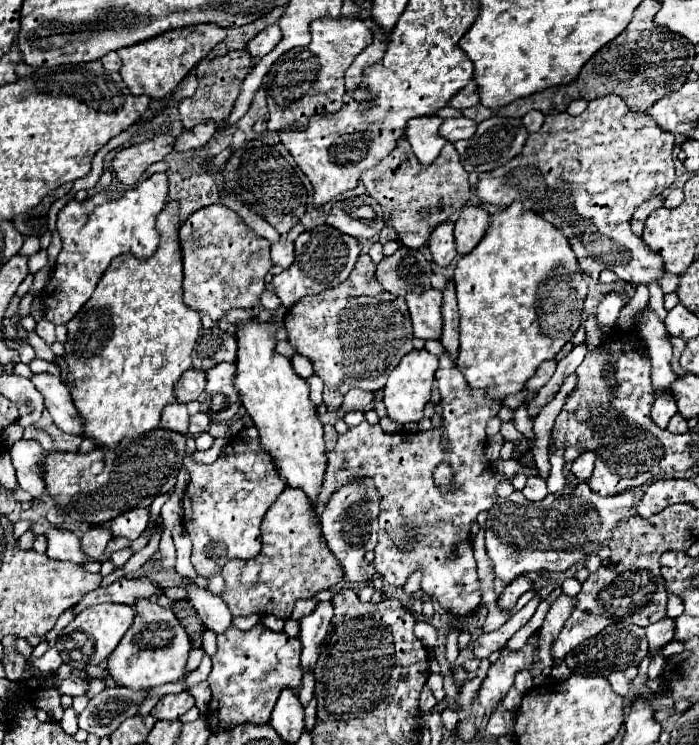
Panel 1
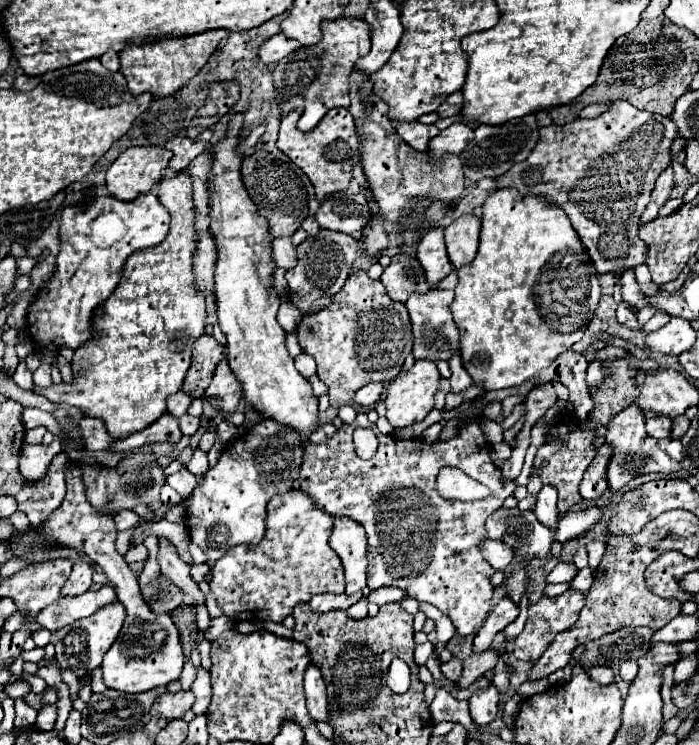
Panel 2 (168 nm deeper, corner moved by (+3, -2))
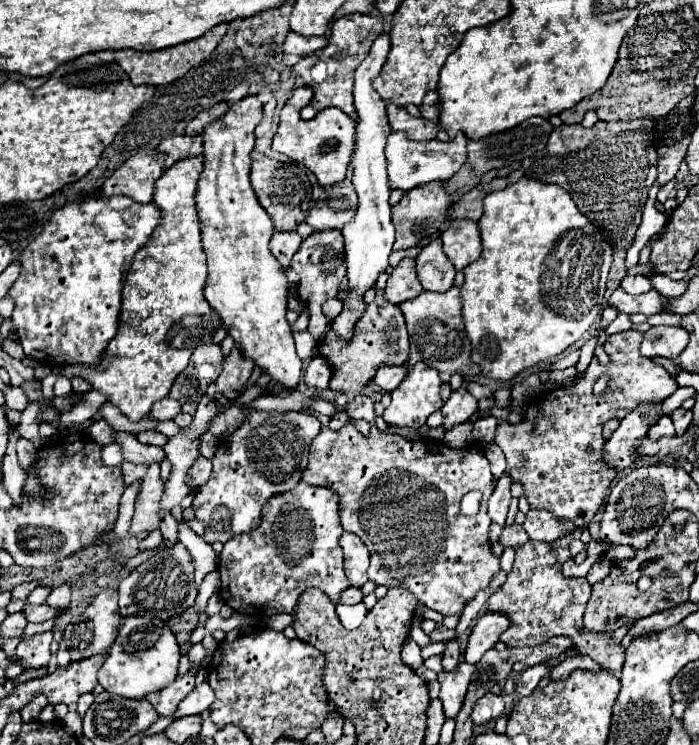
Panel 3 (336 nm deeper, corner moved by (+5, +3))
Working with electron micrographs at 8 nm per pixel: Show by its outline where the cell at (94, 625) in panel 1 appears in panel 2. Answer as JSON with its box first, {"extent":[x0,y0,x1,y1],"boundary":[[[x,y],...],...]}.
{"extent":[53,601,125,677],"boundary":[[[113,601],[113,603],[97,609],[91,617],[79,619],[73,625],[67,625],[67,627],[63,627],[59,631],[53,631],[53,647],[55,647],[57,663],[63,669],[75,671],[79,677],[91,673],[93,669],[97,669],[101,665],[103,655],[115,643],[123,621],[125,621],[125,607],[119,601]]]}

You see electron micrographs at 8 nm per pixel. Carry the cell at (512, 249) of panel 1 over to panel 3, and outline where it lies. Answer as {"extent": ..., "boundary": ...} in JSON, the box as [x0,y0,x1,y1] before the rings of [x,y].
{"extent":[461,178,613,382],"boundary":[[[521,178],[483,198],[479,230],[483,252],[479,260],[463,270],[461,314],[471,340],[471,360],[481,366],[485,378],[507,382],[537,362],[555,360],[593,326],[603,306],[613,250],[607,238],[577,210],[575,202],[561,186],[529,178]]]}

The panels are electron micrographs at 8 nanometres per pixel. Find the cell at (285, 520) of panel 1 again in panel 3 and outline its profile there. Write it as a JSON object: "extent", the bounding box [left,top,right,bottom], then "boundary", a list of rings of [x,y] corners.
{"extent":[219,482,349,620],"boundary":[[[299,482],[293,490],[277,494],[269,500],[273,502],[265,504],[261,526],[255,532],[233,536],[223,544],[223,550],[219,554],[219,574],[221,574],[219,594],[223,602],[231,606],[235,612],[259,620],[269,618],[271,614],[277,612],[291,614],[299,594],[311,586],[323,590],[333,602],[337,602],[339,594],[345,588],[349,588],[349,580],[345,578],[343,572],[343,552],[339,546],[339,536],[343,532],[339,524],[339,496],[329,488],[319,488]]]}

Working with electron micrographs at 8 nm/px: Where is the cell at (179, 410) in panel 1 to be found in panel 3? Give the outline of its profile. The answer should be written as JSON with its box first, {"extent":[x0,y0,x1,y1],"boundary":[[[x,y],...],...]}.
{"extent":[137,430,169,446],"boundary":[[[145,430],[137,436],[143,444],[155,444],[155,446],[165,446],[165,442],[169,442],[169,438],[157,430]]]}

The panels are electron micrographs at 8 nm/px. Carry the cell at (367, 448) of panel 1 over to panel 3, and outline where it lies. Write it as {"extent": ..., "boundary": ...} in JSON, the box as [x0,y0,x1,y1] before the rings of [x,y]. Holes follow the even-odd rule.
{"extent":[303,394,501,616],"boundary":[[[357,394],[357,396],[347,404],[345,412],[347,412],[347,416],[349,416],[349,422],[347,422],[343,428],[339,428],[339,430],[323,428],[323,430],[313,438],[313,442],[311,442],[311,446],[309,446],[309,464],[307,464],[305,472],[303,472],[303,480],[305,480],[307,484],[311,484],[311,486],[325,486],[325,488],[333,490],[333,492],[339,496],[339,514],[341,514],[341,526],[343,526],[343,530],[357,534],[357,536],[363,540],[363,544],[369,548],[369,552],[371,552],[371,566],[369,566],[369,570],[367,570],[369,580],[373,580],[377,586],[385,586],[385,588],[407,588],[407,590],[411,590],[411,592],[419,598],[419,602],[427,604],[431,610],[441,612],[443,616],[461,614],[463,608],[477,596],[477,592],[479,592],[479,590],[485,590],[485,588],[491,584],[493,576],[501,570],[499,558],[491,552],[491,542],[489,542],[491,518],[487,516],[487,498],[491,496],[491,492],[493,492],[493,488],[495,488],[495,480],[493,480],[493,474],[491,474],[491,468],[489,468],[489,460],[485,460],[485,454],[483,454],[481,448],[475,446],[475,444],[471,444],[471,446],[467,446],[467,448],[455,450],[455,448],[449,448],[447,444],[443,444],[443,442],[439,442],[439,440],[431,440],[431,442],[427,442],[427,440],[407,440],[407,438],[397,436],[397,434],[383,434],[383,432],[377,430],[377,426],[375,426],[373,400],[371,400],[369,396],[365,396],[365,394]],[[351,418],[365,418],[365,420],[371,424],[371,432],[369,432],[367,438],[363,438],[363,436],[357,432],[357,428],[353,426]],[[401,482],[417,482],[419,488],[413,490],[413,486],[411,486],[411,494],[409,494],[409,490],[407,490],[407,494],[403,494]],[[471,490],[481,490],[483,498],[481,498],[481,510],[479,510],[479,514],[467,518],[467,516],[463,516],[463,514],[459,512],[459,500],[461,500],[463,494],[467,494],[467,492],[471,492]]]}

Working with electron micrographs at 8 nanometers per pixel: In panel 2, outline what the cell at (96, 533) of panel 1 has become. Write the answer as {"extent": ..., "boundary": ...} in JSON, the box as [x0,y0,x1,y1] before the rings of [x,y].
{"extent":[63,561,93,597],"boundary":[[[77,561],[73,565],[73,571],[71,571],[67,583],[63,585],[63,597],[77,597],[77,595],[87,593],[91,587],[91,577],[93,577],[91,565],[85,561]]]}

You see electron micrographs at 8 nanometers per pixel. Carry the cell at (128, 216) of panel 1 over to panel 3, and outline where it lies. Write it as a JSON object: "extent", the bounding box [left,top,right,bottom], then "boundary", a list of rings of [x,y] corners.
{"extent":[9,196,161,366],"boundary":[[[125,196],[85,198],[55,210],[43,232],[21,252],[21,274],[9,290],[9,296],[15,300],[13,324],[25,356],[45,366],[97,364],[107,342],[117,332],[121,288],[131,260],[159,222],[161,210],[157,210],[155,202],[139,204]]]}

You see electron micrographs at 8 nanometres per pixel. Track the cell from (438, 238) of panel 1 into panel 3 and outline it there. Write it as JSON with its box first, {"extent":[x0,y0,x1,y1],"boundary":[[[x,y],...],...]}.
{"extent":[417,238,455,292],"boundary":[[[439,238],[421,248],[417,256],[417,278],[423,288],[431,292],[445,292],[453,286],[455,268],[445,256]]]}

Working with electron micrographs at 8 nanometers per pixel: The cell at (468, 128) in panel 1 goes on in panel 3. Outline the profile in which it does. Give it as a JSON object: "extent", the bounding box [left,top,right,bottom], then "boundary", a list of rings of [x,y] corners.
{"extent":[385,132,467,190],"boundary":[[[395,132],[387,140],[385,156],[387,156],[387,172],[389,172],[389,186],[391,188],[401,188],[401,190],[411,190],[415,186],[435,182],[435,180],[449,180],[467,160],[467,136],[459,132],[453,140],[441,142],[441,140],[423,140],[415,142],[405,138],[405,134]]]}

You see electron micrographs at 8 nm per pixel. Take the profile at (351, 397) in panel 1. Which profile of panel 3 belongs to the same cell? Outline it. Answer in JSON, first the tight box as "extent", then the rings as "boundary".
{"extent":[371,366,407,392],"boundary":[[[385,366],[385,368],[377,370],[377,374],[371,380],[371,384],[379,386],[385,392],[391,392],[391,390],[395,390],[401,384],[405,374],[407,374],[407,366],[391,366],[391,368]]]}

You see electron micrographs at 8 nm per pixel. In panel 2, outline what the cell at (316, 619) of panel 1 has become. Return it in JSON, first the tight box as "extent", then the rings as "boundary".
{"extent":[305,665,329,723],"boundary":[[[309,665],[305,673],[305,695],[307,695],[307,709],[315,721],[329,723],[329,703],[327,703],[327,687],[323,677],[315,665]]]}

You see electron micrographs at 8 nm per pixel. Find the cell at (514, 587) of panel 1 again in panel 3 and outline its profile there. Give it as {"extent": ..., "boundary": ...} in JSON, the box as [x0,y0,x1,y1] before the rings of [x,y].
{"extent":[465,612,509,664],"boundary":[[[487,612],[487,614],[479,616],[479,620],[473,626],[473,632],[469,636],[469,642],[467,642],[465,660],[469,664],[477,664],[481,660],[481,656],[489,648],[493,648],[493,644],[499,640],[501,632],[505,632],[507,626],[509,626],[509,616],[505,616],[501,612]]]}

